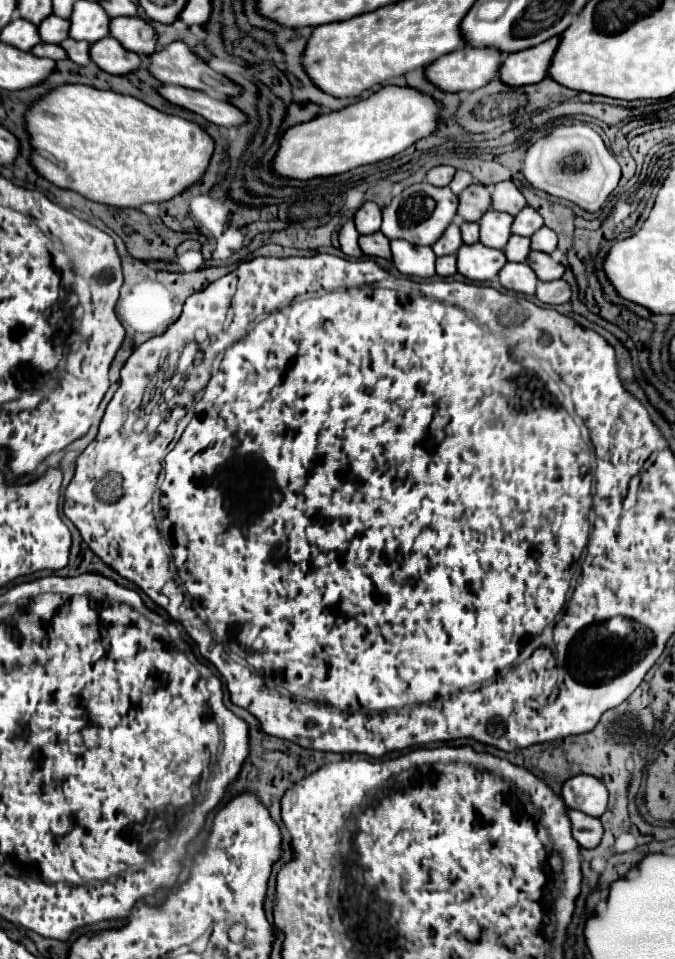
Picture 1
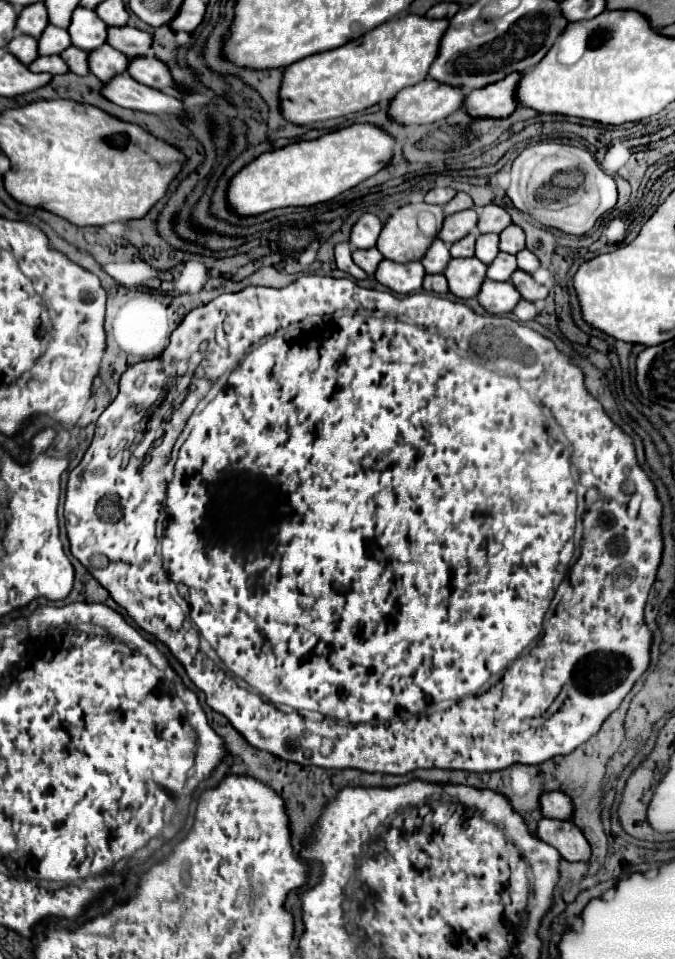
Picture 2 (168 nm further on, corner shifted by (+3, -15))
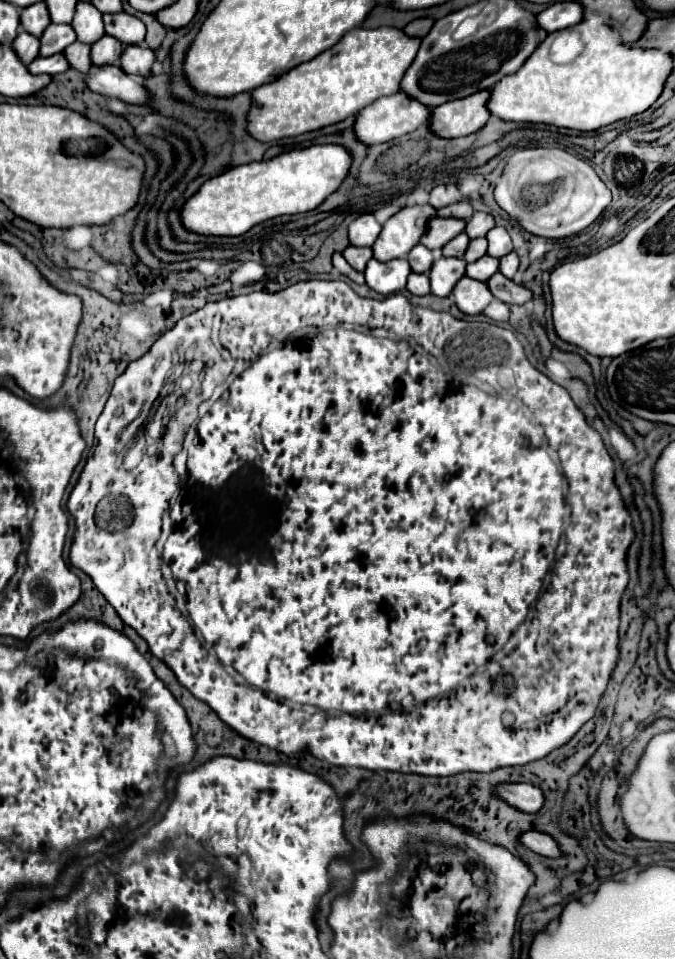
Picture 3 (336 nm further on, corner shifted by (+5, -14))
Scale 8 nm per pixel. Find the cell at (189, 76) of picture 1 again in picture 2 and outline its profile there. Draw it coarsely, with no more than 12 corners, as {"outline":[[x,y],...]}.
{"outline":[[137,56],[127,72],[145,86],[177,88],[169,68],[157,58]]}

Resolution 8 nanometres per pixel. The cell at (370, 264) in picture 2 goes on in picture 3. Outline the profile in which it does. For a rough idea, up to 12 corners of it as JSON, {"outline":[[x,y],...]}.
{"outline":[[353,247],[343,251],[353,269],[365,271],[373,257],[371,247]]}

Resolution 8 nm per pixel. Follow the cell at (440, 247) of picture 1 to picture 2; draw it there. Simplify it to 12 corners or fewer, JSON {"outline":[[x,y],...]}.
{"outline":[[435,240],[421,264],[427,274],[443,272],[449,264],[449,246]]}

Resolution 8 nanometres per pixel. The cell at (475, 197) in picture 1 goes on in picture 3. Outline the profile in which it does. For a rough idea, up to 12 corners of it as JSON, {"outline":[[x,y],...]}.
{"outline":[[435,217],[421,243],[441,249],[465,231],[463,219]]}

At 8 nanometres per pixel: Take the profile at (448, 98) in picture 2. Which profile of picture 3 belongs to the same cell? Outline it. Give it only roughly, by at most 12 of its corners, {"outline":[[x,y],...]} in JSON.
{"outline":[[403,95],[359,111],[355,135],[385,143],[431,121],[431,107]]}

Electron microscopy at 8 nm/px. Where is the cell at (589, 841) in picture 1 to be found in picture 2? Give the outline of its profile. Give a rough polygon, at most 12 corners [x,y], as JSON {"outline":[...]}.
{"outline":[[543,818],[535,834],[569,862],[587,862],[589,842],[569,820]]}

